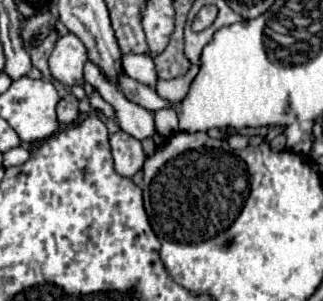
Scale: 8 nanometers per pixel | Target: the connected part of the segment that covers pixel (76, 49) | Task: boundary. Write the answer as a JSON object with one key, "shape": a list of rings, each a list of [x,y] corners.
{"shape":[[[65,33],[57,39],[49,57],[49,71],[57,81],[69,87],[83,85],[83,65],[88,60],[85,45],[73,33]]]}

